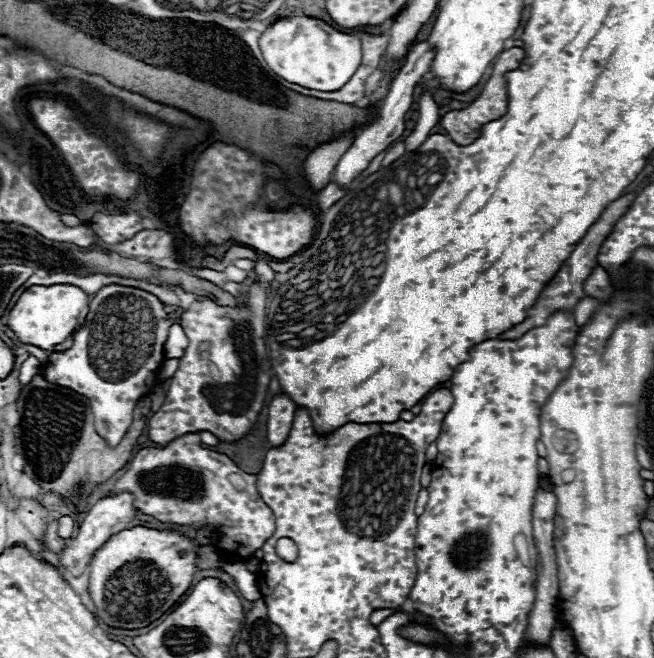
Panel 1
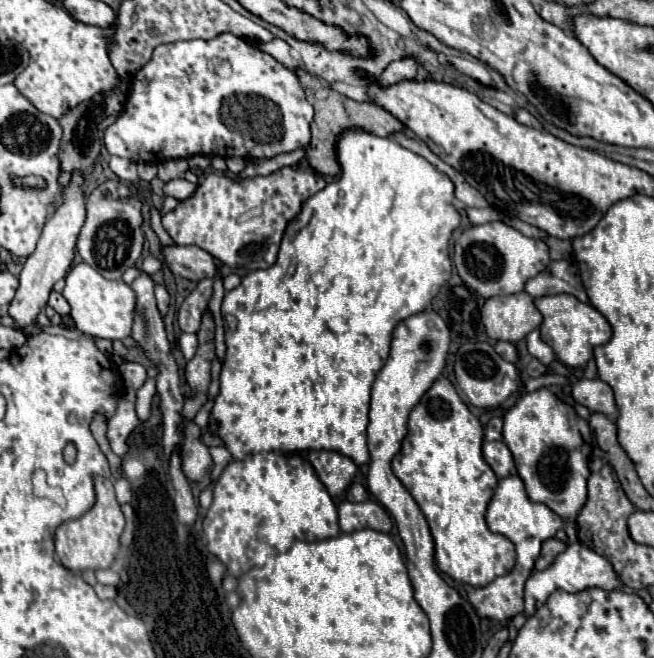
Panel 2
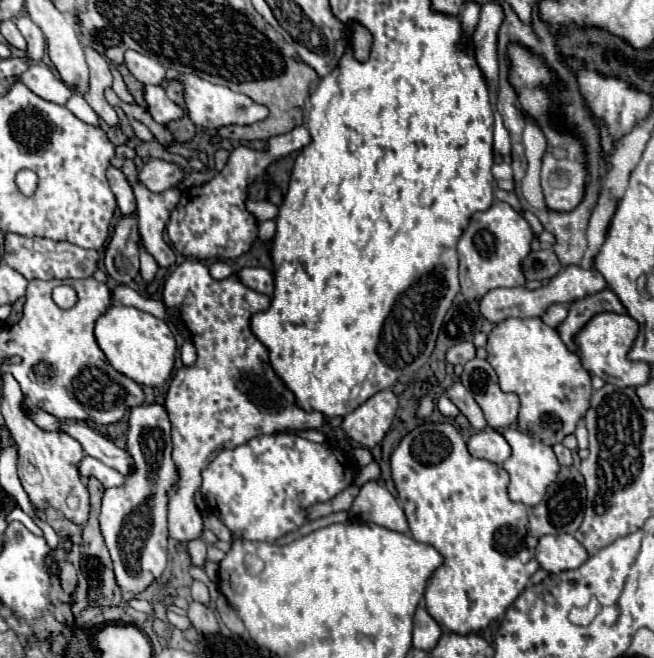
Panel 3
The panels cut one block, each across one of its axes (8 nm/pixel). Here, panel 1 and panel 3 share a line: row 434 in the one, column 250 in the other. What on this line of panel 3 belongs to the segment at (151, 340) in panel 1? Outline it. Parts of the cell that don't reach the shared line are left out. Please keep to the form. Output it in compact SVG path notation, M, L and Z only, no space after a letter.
M188 76L182 78L184 82L184 108L188 118L198 124L198 126L206 126L206 128L220 128L220 126L228 126L228 124L254 124L258 120L264 120L268 116L266 106L252 102L248 96L232 92L226 86L218 86L218 84L210 84L198 76Z

